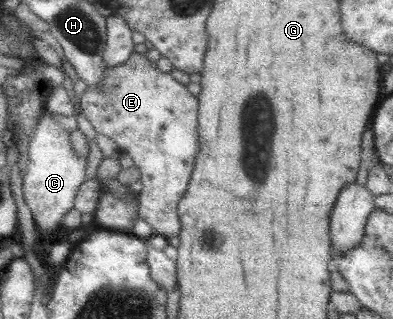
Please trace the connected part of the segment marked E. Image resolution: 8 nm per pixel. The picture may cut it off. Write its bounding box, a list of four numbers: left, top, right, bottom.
[77,51,199,239]

